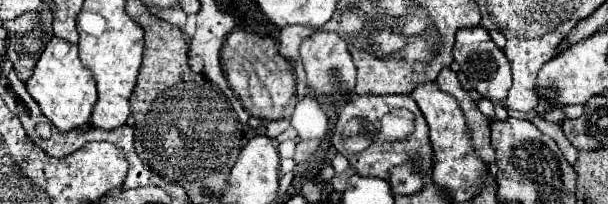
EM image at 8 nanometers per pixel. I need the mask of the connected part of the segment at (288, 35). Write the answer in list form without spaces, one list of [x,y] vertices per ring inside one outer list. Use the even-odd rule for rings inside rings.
[[[290,25],[290,27],[284,27],[284,29],[280,31],[278,49],[280,49],[280,53],[282,53],[288,61],[292,61],[294,67],[298,67],[298,69],[294,69],[294,71],[304,71],[304,69],[302,69],[302,63],[300,63],[298,47],[300,47],[302,39],[308,37],[310,33],[312,33],[312,29],[308,29],[306,25]]]

